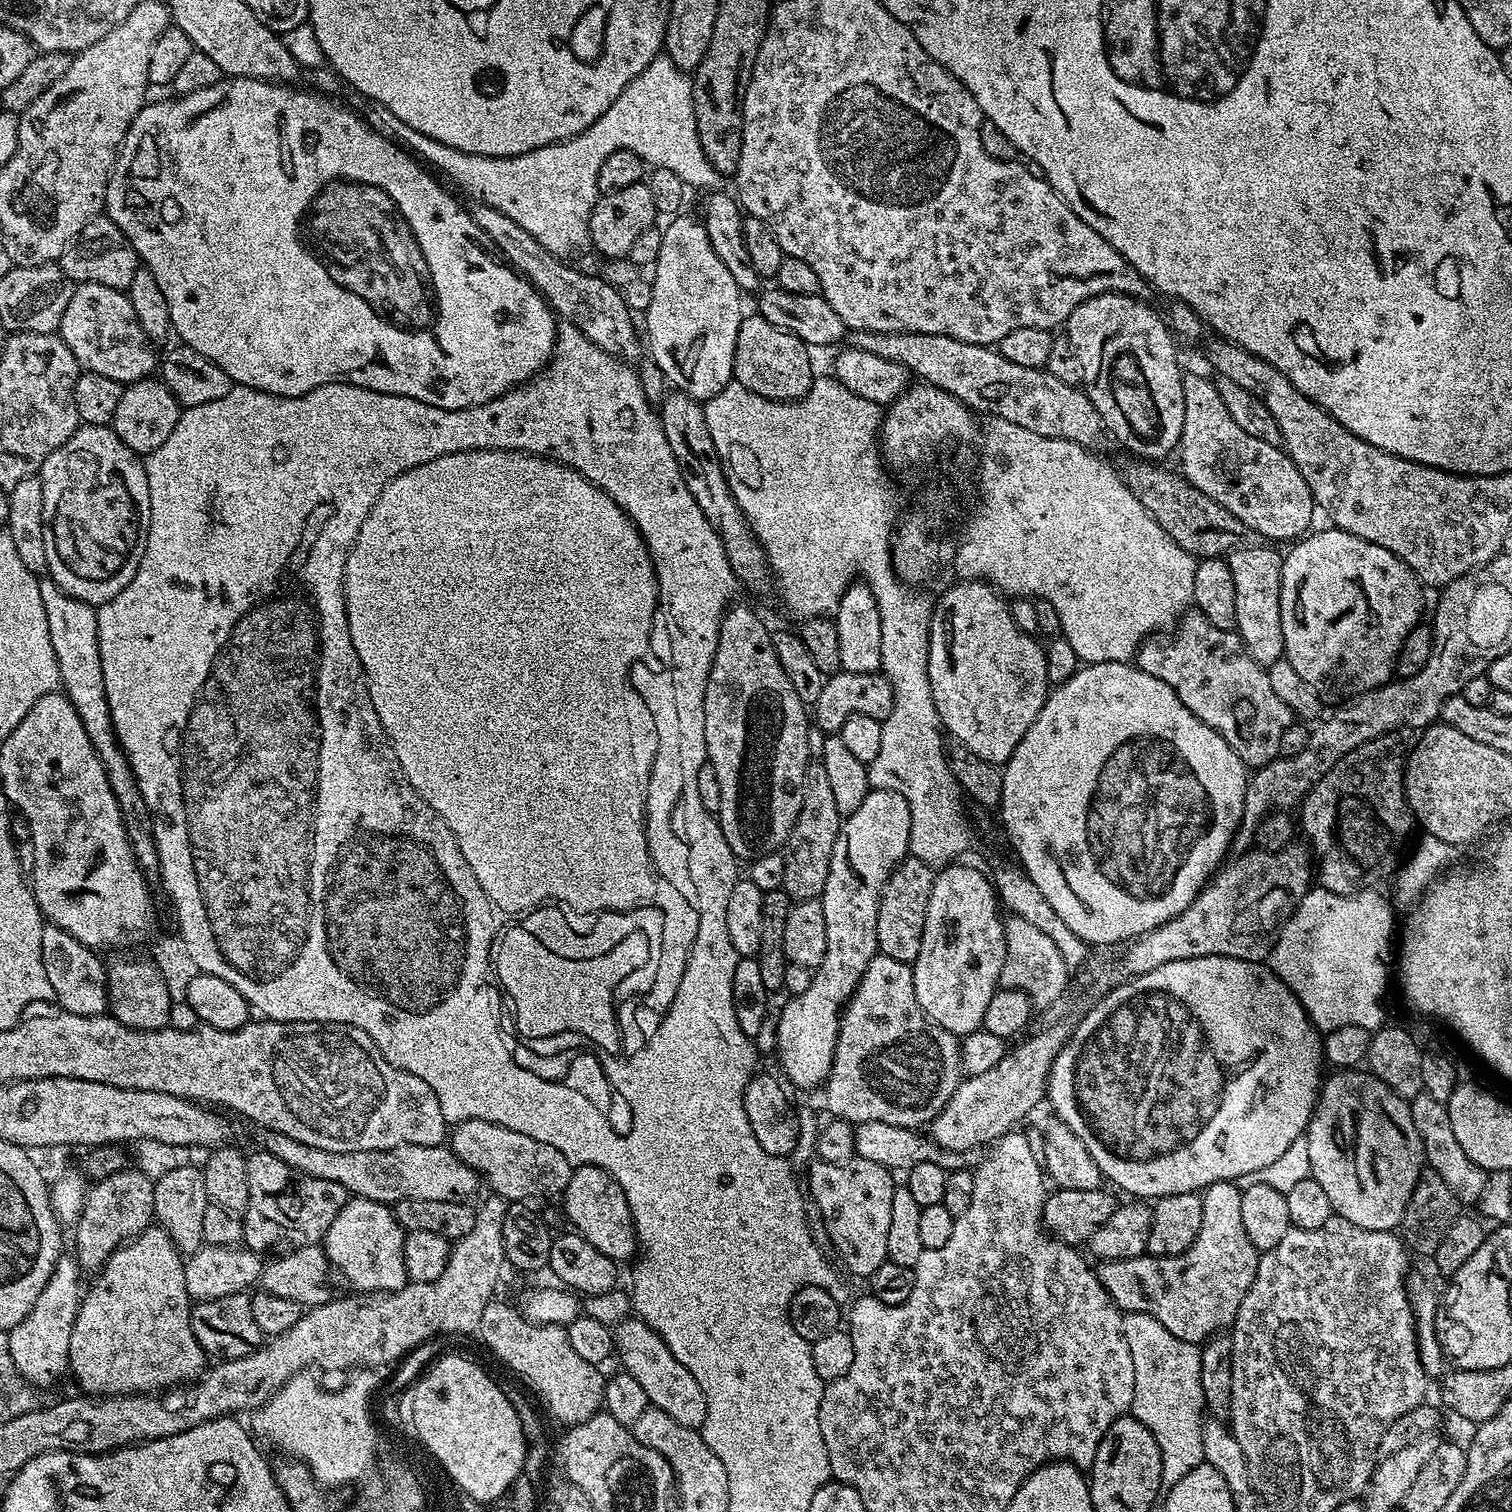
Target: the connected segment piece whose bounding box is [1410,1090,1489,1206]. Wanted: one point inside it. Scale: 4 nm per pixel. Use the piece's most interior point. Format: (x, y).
(1443, 1152)

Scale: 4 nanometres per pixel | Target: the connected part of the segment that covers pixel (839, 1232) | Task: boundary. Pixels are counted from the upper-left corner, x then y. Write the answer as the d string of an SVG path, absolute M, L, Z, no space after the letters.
M859 1158L841 1164L817 1159L813 1159L811 1163L806 1192L811 1203L818 1206L830 1248L836 1251L837 1258L844 1263L844 1268L850 1275L871 1278L874 1270L878 1270L878 1266L882 1266L888 1259L886 1233L890 1231L890 1206L894 1203L894 1190L898 1186L897 1181L892 1181L893 1173L878 1166L878 1162L866 1162Z

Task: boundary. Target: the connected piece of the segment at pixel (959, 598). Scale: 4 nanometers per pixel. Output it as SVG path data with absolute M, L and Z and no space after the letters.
M971 578L957 581L940 597L935 597L932 605L932 621L928 624L930 694L943 731L949 737L952 735L956 742L978 754L978 758L1003 766L1048 698L1050 685L1046 678L1044 644L1033 633L1018 630L1008 609L1009 601L991 584Z

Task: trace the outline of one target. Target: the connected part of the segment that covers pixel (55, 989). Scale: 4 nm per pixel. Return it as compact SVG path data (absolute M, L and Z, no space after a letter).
M45 923L42 930L42 966L50 978L51 995L60 1007L72 1014L102 1016L108 1007L108 974L105 961L100 961L95 951L78 942L57 924Z

